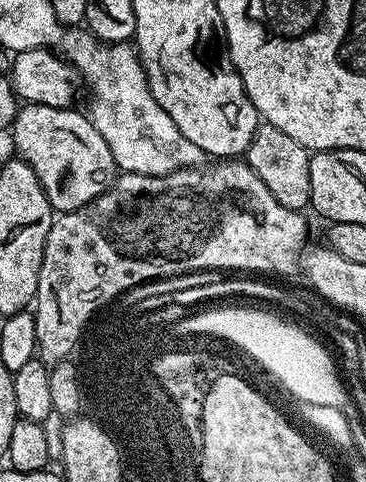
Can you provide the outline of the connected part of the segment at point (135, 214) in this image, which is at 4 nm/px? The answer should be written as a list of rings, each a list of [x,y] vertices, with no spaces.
[[[219,161],[216,167],[200,165],[198,167],[186,167],[180,171],[174,171],[168,175],[129,175],[120,174],[111,188],[102,191],[98,197],[87,203],[76,211],[64,211],[58,217],[52,218],[49,237],[45,241],[45,253],[41,261],[41,273],[37,281],[37,293],[33,300],[33,314],[37,325],[37,355],[44,363],[50,365],[59,359],[61,354],[66,354],[69,347],[75,342],[76,335],[79,335],[80,324],[88,315],[91,315],[92,308],[96,304],[103,303],[103,299],[115,295],[116,291],[125,287],[130,290],[133,286],[142,283],[150,283],[151,280],[168,279],[171,276],[185,275],[194,271],[216,271],[227,273],[230,267],[271,267],[275,275],[287,275],[291,270],[298,268],[301,263],[301,256],[308,246],[307,243],[307,219],[303,211],[290,211],[269,193],[265,181],[253,173],[253,169],[246,161]]]

